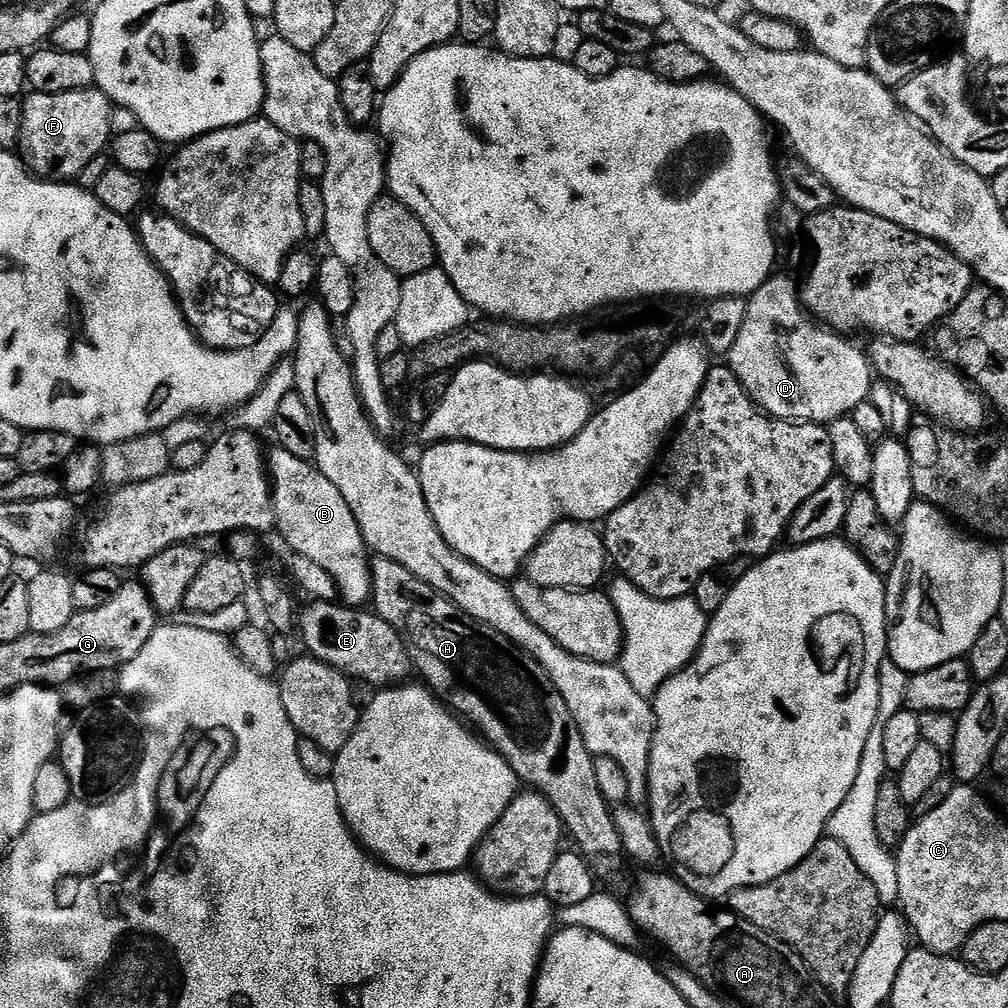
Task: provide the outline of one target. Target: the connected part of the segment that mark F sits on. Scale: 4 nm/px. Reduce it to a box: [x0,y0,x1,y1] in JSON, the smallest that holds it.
[18,86,114,181]

